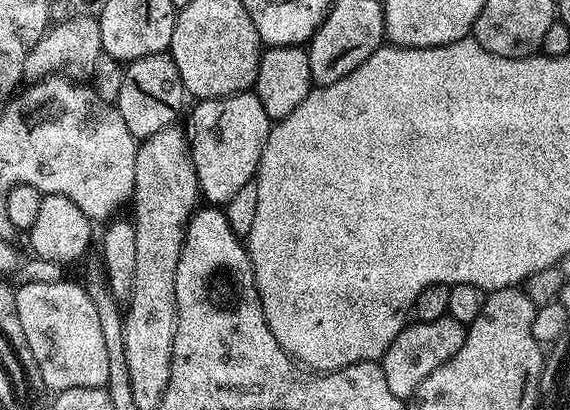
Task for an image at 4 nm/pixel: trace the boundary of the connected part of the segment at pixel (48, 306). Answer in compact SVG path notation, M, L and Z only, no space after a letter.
M79 281L68 282L37 282L23 283L16 290L16 303L18 304L18 316L22 319L22 328L26 332L26 340L30 349L34 352L34 359L38 362L39 371L42 372L42 380L47 389L59 392L66 388L98 388L107 387L110 376L110 359L106 357L106 343L102 337L102 327L98 321L98 311L90 301L90 296L84 290Z

